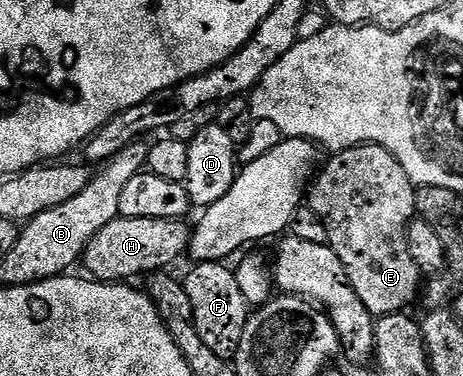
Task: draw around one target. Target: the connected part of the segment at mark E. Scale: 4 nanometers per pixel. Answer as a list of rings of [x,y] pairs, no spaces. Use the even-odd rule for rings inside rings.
[[[362,143],[336,152],[329,164],[316,172],[307,191],[307,205],[322,219],[327,229],[329,248],[337,254],[347,269],[349,284],[359,293],[359,301],[375,317],[395,315],[418,302],[423,291],[423,276],[419,265],[407,249],[409,222],[417,215],[418,188],[407,177],[403,165],[385,147],[377,143]]]

